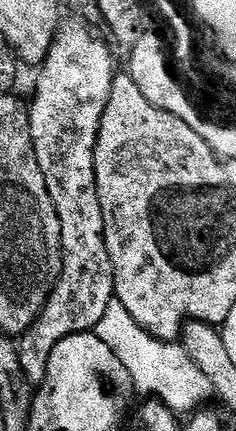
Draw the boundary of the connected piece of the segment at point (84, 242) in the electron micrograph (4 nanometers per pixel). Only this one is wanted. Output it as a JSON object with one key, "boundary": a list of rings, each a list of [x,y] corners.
{"boundary":[[[84,29],[78,30],[77,33],[57,32],[46,59],[39,66],[40,78],[36,81],[36,94],[33,95],[32,105],[30,101],[28,109],[34,155],[38,159],[38,167],[42,167],[42,179],[46,179],[46,191],[50,191],[50,199],[58,215],[62,262],[60,275],[56,278],[56,285],[52,288],[52,294],[48,296],[43,311],[38,315],[32,328],[18,341],[22,371],[34,387],[39,387],[44,382],[50,351],[54,351],[54,347],[70,335],[95,330],[102,315],[106,315],[106,307],[110,307],[116,292],[114,271],[110,263],[110,255],[106,251],[102,203],[98,199],[96,168],[94,167],[94,147],[98,139],[102,111],[106,111],[106,103],[110,99],[114,58],[111,49],[95,32]]]}

